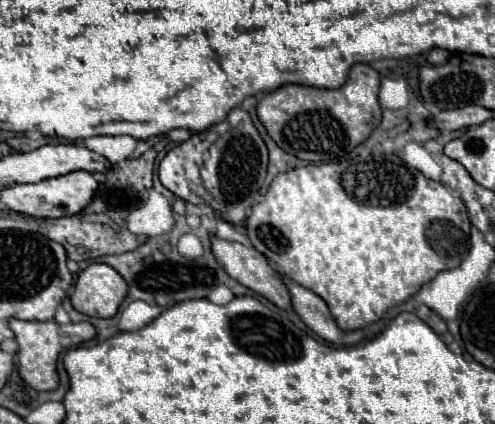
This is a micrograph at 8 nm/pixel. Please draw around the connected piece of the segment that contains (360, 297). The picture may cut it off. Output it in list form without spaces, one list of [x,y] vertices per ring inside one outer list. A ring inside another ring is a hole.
[[[373,156],[369,162],[359,162],[359,164],[357,162],[329,162],[329,164],[319,164],[319,166],[313,164],[313,166],[295,168],[295,170],[279,174],[273,180],[273,184],[269,186],[265,200],[259,202],[257,206],[253,206],[253,210],[247,218],[245,232],[251,240],[251,244],[261,254],[265,254],[271,262],[277,264],[277,270],[281,274],[285,274],[293,282],[313,290],[315,294],[319,294],[327,302],[327,306],[329,306],[329,310],[331,310],[331,314],[333,314],[333,318],[341,330],[357,330],[357,328],[363,328],[367,324],[381,320],[381,316],[389,308],[393,308],[393,306],[405,302],[407,298],[411,298],[413,294],[417,294],[417,290],[425,282],[435,278],[441,270],[445,270],[445,268],[453,270],[463,262],[463,258],[467,254],[467,208],[453,190],[445,188],[439,182],[425,178],[417,168],[407,166],[399,156]]]

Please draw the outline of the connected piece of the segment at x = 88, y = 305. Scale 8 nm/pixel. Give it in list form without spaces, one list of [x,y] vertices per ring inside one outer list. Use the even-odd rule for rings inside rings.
[[[107,264],[87,266],[73,286],[73,308],[85,316],[113,318],[127,294],[127,282]]]

